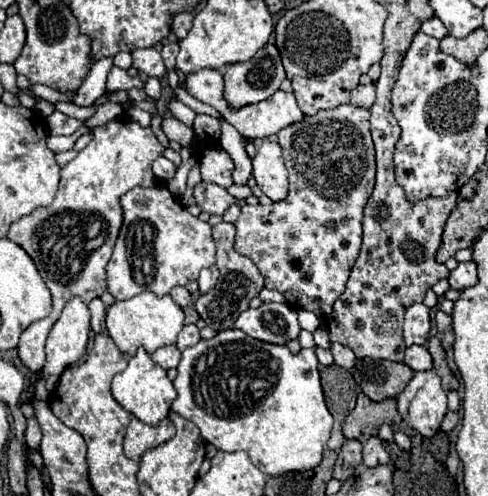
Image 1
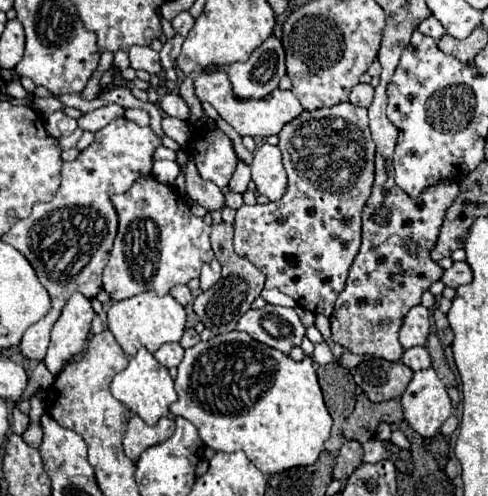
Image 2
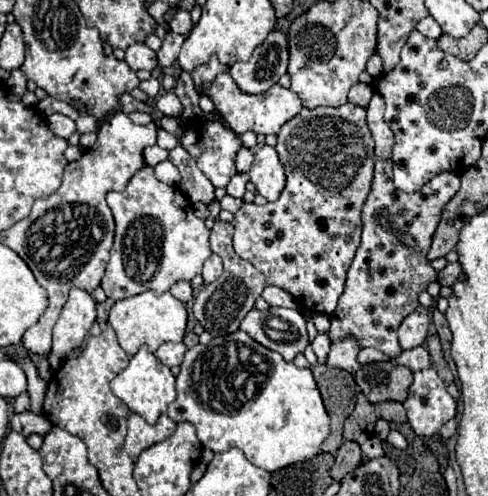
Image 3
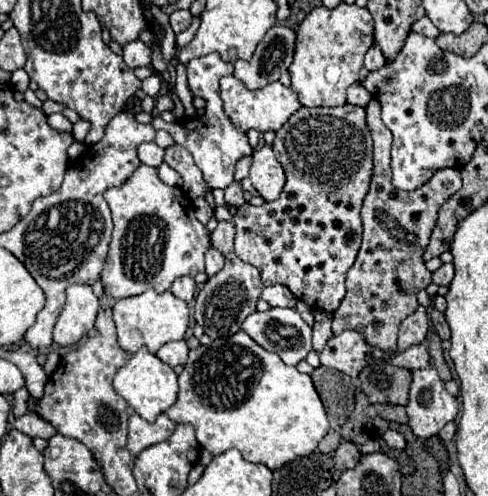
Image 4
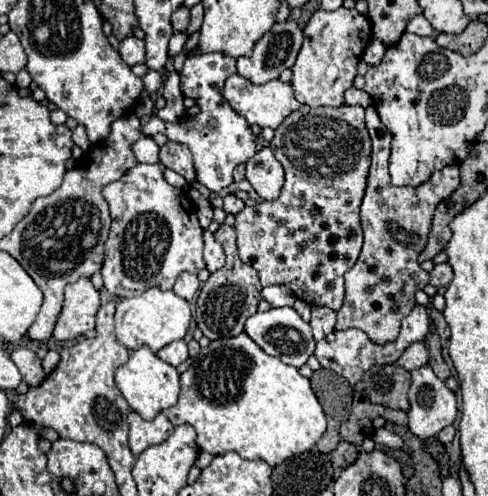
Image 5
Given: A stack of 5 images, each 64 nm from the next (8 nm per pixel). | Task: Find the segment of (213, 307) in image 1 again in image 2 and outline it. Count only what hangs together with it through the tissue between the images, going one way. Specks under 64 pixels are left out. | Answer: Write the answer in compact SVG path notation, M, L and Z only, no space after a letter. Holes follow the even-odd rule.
M220 222L212 226L212 250L216 254L216 260L222 266L222 278L206 292L202 292L196 300L194 300L194 312L198 314L200 322L212 330L214 334L224 334L224 332L232 332L240 320L240 316L244 312L250 310L250 304L254 302L254 298L260 296L262 288L264 288L264 274L246 258L238 256L232 248L232 236L234 236L234 228L232 224Z

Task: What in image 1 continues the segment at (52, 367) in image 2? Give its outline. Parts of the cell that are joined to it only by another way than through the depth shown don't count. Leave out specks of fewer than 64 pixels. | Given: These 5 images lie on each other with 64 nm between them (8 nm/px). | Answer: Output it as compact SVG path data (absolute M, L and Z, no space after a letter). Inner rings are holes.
M72 298L46 340L44 376L60 376L68 366L76 364L88 344L90 312L80 298Z

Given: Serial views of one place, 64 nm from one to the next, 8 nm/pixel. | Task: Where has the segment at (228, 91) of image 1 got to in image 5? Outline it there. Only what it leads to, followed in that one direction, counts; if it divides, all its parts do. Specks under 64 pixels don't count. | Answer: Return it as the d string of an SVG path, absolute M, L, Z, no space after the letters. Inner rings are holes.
M286 20L282 24L274 24L254 46L254 52L250 58L238 58L238 74L252 84L266 84L270 80L276 80L282 70L292 68L302 44L302 30L294 20Z

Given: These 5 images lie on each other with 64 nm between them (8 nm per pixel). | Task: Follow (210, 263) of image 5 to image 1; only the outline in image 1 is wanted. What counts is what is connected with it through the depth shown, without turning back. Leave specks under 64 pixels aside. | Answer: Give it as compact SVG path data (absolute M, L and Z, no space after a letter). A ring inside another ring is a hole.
M212 266L212 268L204 268L204 270L200 272L200 278L198 278L200 294L206 294L208 290L212 290L214 284L216 284L216 280L218 280L218 276L220 276L220 272L218 272L216 266Z

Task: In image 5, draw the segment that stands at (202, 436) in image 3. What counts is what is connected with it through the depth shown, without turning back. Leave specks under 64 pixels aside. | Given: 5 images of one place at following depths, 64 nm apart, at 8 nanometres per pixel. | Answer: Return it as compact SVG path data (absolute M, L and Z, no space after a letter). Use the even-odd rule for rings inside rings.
M246 332L234 338L214 340L208 348L200 348L198 356L192 358L192 364L180 376L180 398L172 408L166 410L166 416L174 426L194 426L198 434L196 442L204 452L218 456L236 450L246 460L264 460L270 466L310 452L326 430L326 416L310 388L310 380L300 376L294 366L266 354Z

